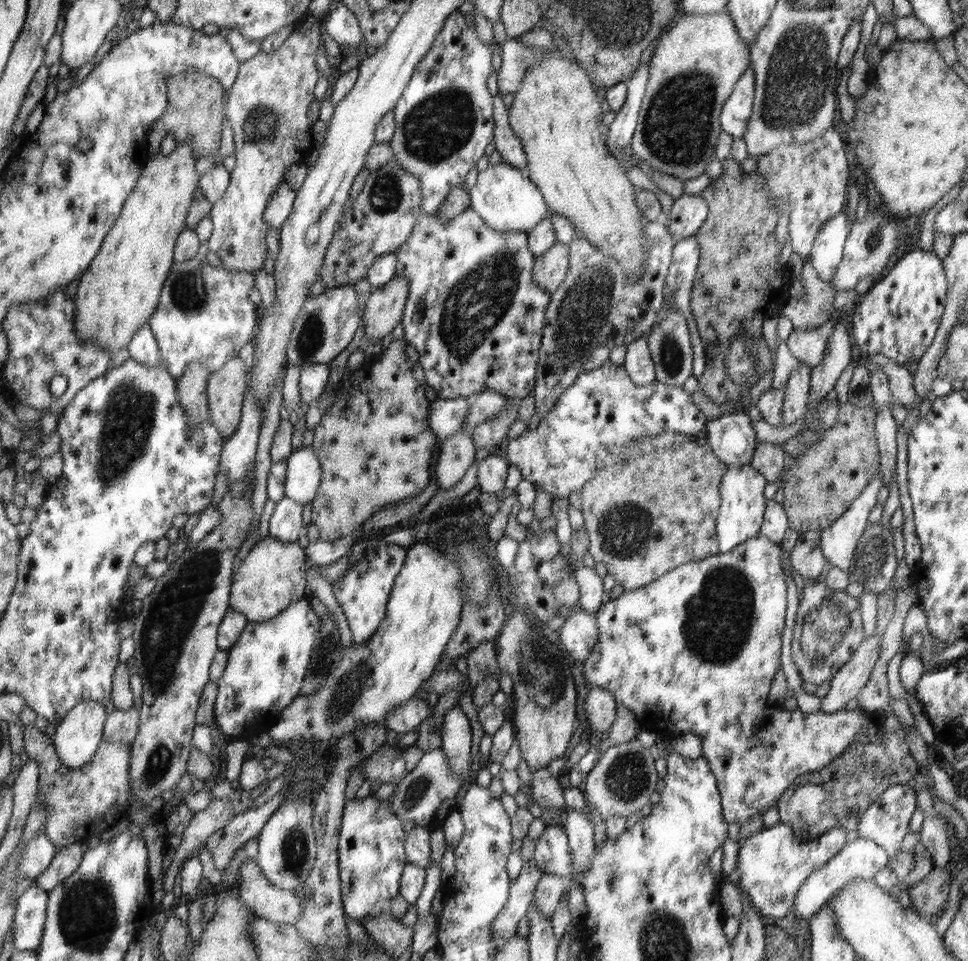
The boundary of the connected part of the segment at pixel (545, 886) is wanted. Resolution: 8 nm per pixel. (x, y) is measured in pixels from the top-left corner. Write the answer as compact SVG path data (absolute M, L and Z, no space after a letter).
M542 874L537 887L535 888L534 902L537 908L547 918L551 918L564 892L569 890L572 881L562 876Z

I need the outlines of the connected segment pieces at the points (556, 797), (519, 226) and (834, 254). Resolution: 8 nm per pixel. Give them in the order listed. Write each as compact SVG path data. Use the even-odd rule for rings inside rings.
M547 766L538 767L536 771L531 773L532 797L538 803L538 806L542 810L550 809L550 807L565 807L563 789L558 777L553 776Z
M504 161L489 165L477 176L476 185L469 191L470 209L474 209L496 231L532 230L542 219L549 216L549 206L541 190L533 184L523 169Z
M844 212L827 220L818 229L813 252L809 257L822 280L830 282L837 274L838 265L844 258L844 242L848 238L848 218Z

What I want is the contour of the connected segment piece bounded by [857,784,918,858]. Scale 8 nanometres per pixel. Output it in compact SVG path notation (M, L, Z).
M896 784L886 788L880 798L861 816L860 822L857 824L858 837L876 842L879 847L886 849L888 858L894 858L900 851L900 843L902 843L904 834L908 832L908 824L910 824L910 818L912 818L916 806L918 806L916 804L916 791L912 790L910 786Z

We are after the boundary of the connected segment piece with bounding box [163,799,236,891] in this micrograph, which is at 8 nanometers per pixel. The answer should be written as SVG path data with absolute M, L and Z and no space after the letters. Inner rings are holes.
M214 799L206 808L195 813L181 834L182 842L178 849L167 858L168 868L163 879L164 890L177 888L177 876L180 875L184 861L197 856L205 848L208 838L224 828L234 816L236 814L232 812L232 806L224 799Z

